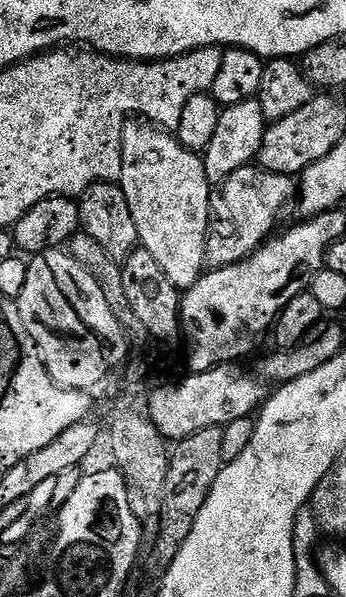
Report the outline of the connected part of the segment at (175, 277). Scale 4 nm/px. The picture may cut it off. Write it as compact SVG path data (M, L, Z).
M130 120L122 128L122 176L120 185L124 196L128 200L128 208L132 208L132 220L136 224L136 230L141 247L152 253L156 259L156 264L163 268L168 280L179 290L185 290L196 282L200 274L205 269L206 260L206 240L209 234L210 219L210 199L212 197L212 184L207 180L207 172L203 166L202 158L193 150L188 150L178 143L177 137L169 130L163 130L145 120Z

